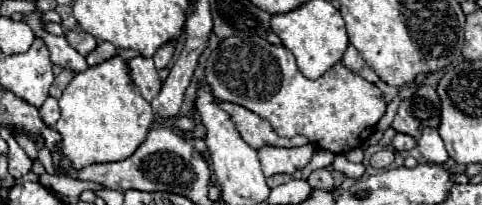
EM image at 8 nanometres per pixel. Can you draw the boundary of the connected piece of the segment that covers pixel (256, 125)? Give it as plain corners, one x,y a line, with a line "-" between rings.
217,102
217,106
221,106
231,116
241,138
255,150
259,150
261,146
287,146
289,148
289,146
303,146
309,142
305,136
301,136
301,138
279,138
265,118
253,114
251,110
243,108
239,104
233,104
233,102
221,102
219,104

